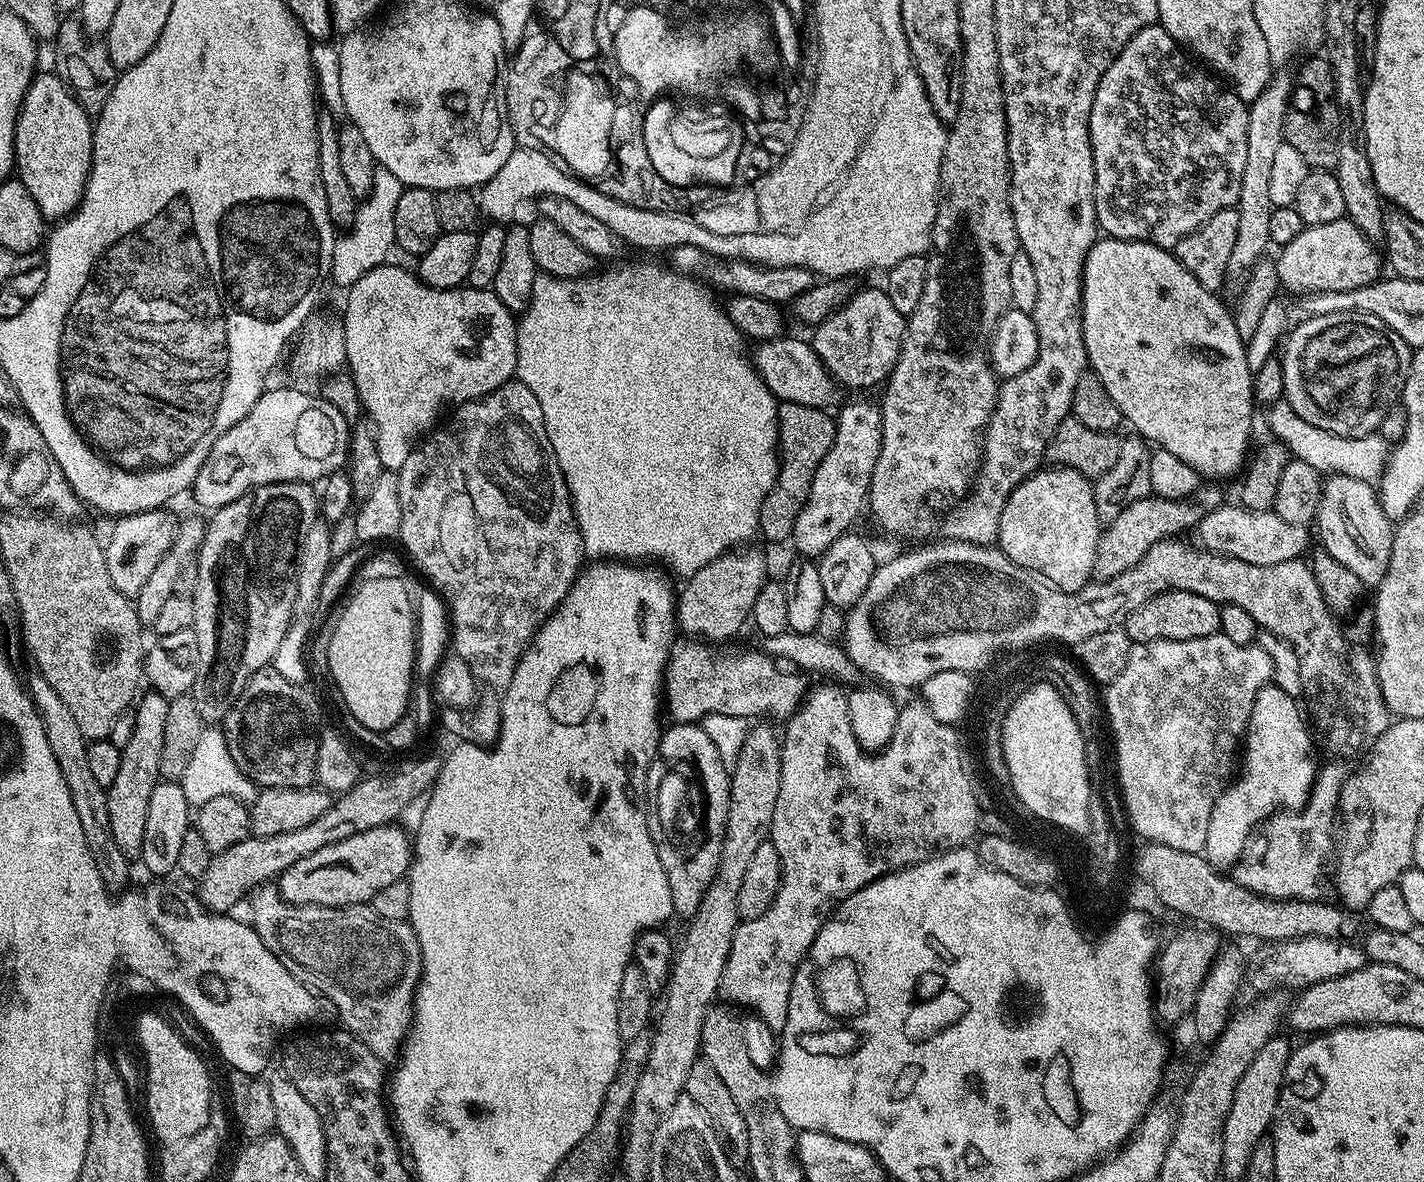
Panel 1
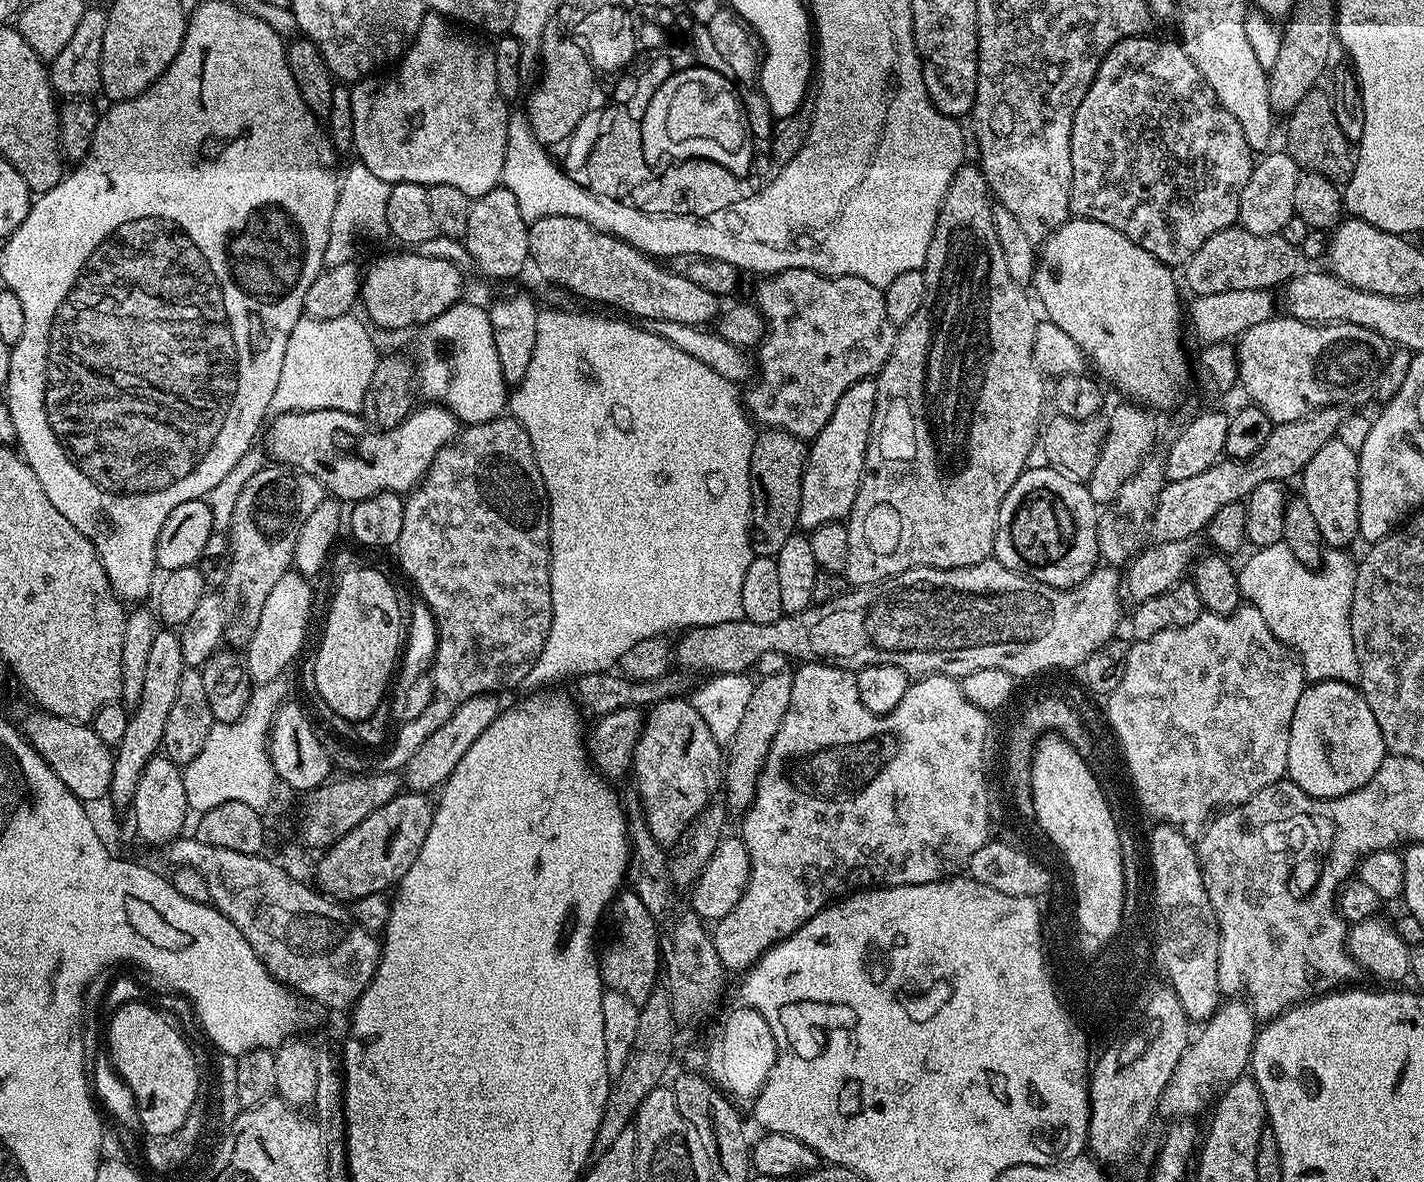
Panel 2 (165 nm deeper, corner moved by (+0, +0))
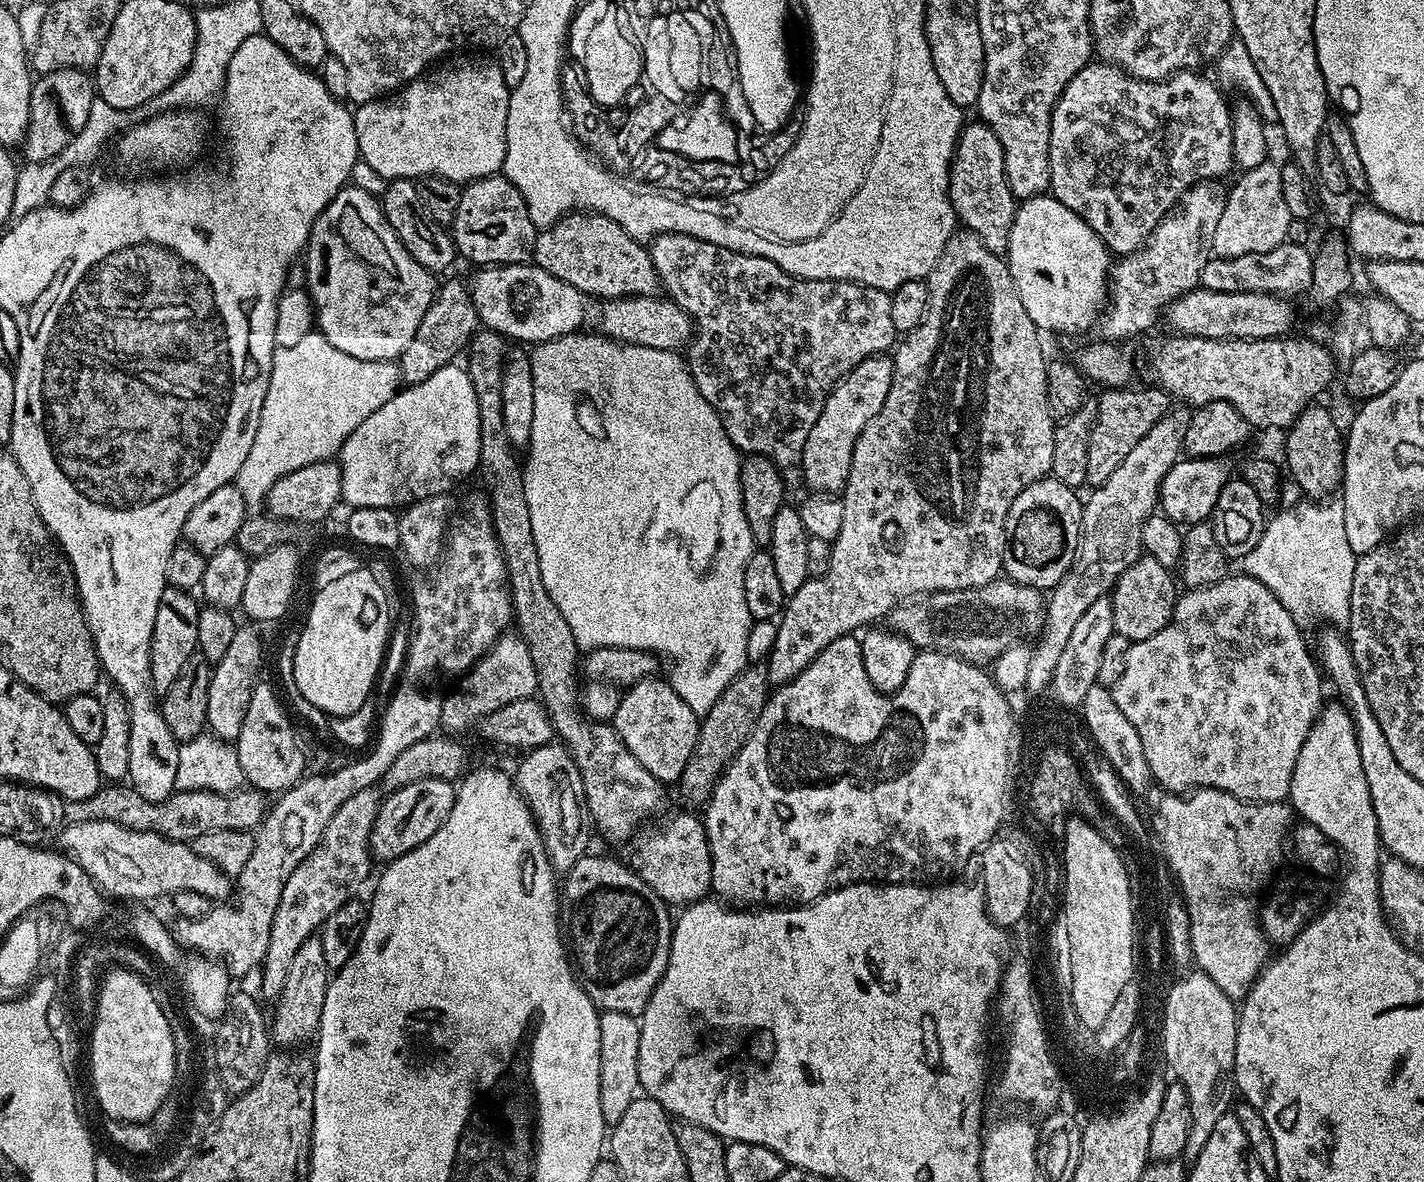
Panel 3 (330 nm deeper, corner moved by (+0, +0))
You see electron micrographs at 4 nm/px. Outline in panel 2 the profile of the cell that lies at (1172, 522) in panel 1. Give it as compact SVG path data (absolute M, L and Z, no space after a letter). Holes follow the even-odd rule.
M1344 406L1317 408L1311 414L1305 414L1301 420L1275 425L1262 448L1243 462L1224 458L1212 468L1196 475L1195 478L1185 478L1183 482L1167 481L1150 521L1150 536L1151 532L1153 536L1151 539L1156 542L1167 540L1191 541L1192 536L1198 535L1199 532L1201 535L1207 529L1210 518L1214 518L1214 514L1218 514L1218 510L1222 510L1222 506L1235 504L1241 498L1247 498L1258 486L1262 486L1262 482L1267 480L1288 482L1291 476L1299 477L1303 473L1304 467L1310 462L1310 458L1314 458L1314 454L1318 454L1318 450L1322 450L1322 446L1326 446L1326 442L1337 439L1339 432L1336 431L1343 426L1348 412L1349 409Z

